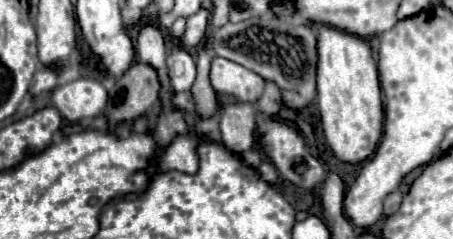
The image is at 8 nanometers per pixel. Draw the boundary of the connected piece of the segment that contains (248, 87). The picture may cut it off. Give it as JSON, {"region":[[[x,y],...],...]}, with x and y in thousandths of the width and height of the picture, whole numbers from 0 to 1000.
{"region":[[[494,243],[468,251],[464,335],[477,385],[521,402],[534,427],[565,427],[583,385],[583,335],[570,310]]]}

